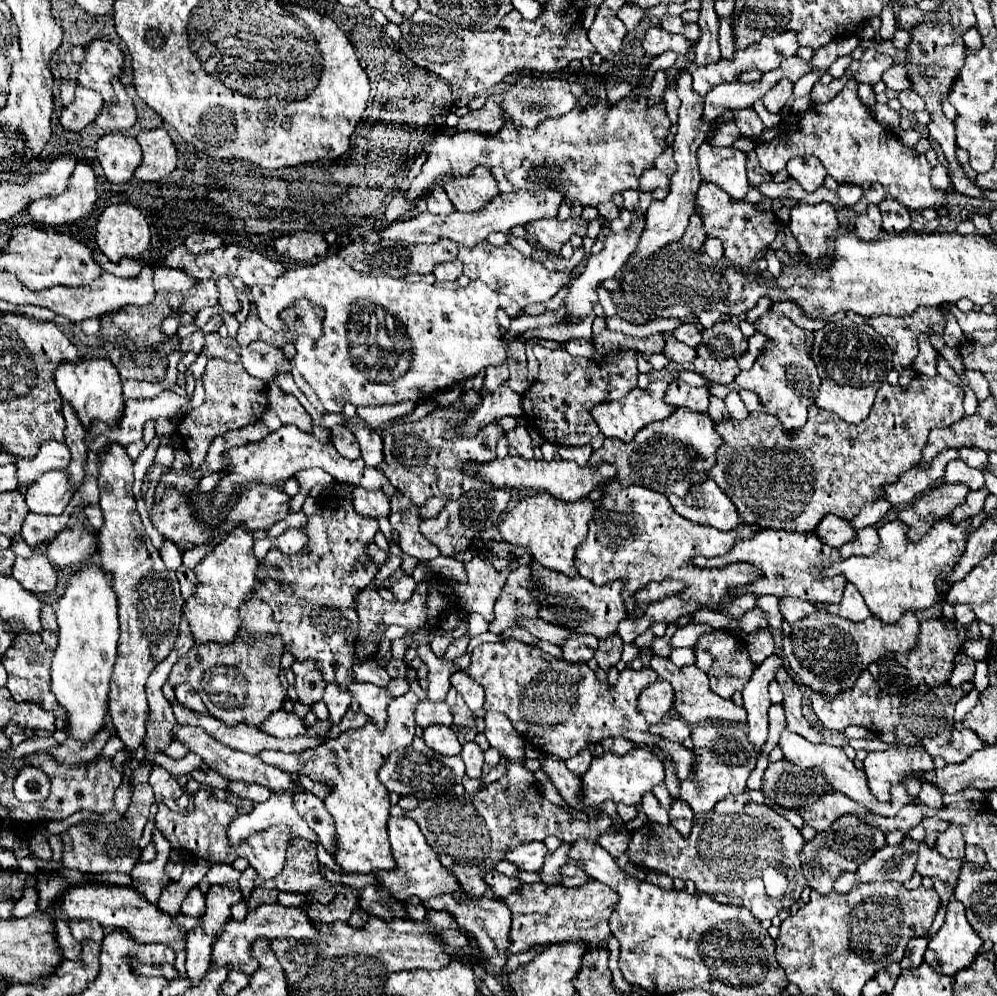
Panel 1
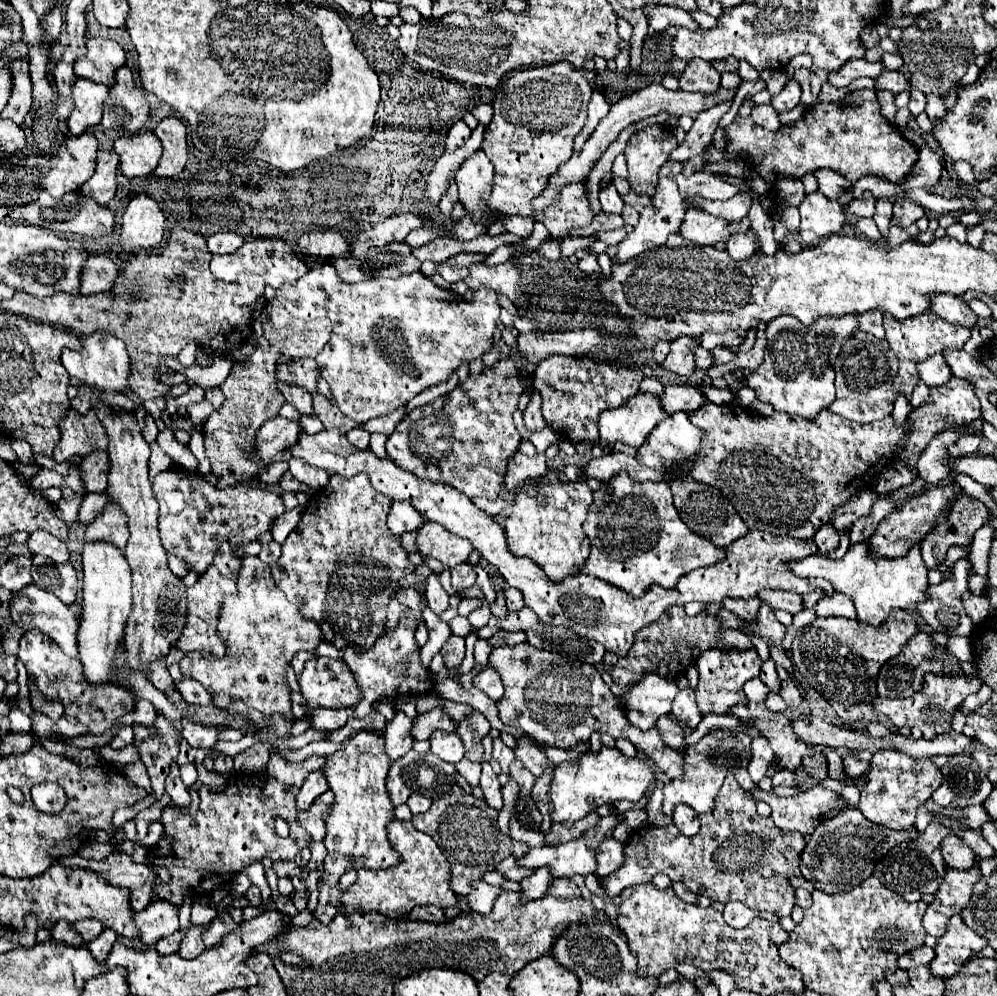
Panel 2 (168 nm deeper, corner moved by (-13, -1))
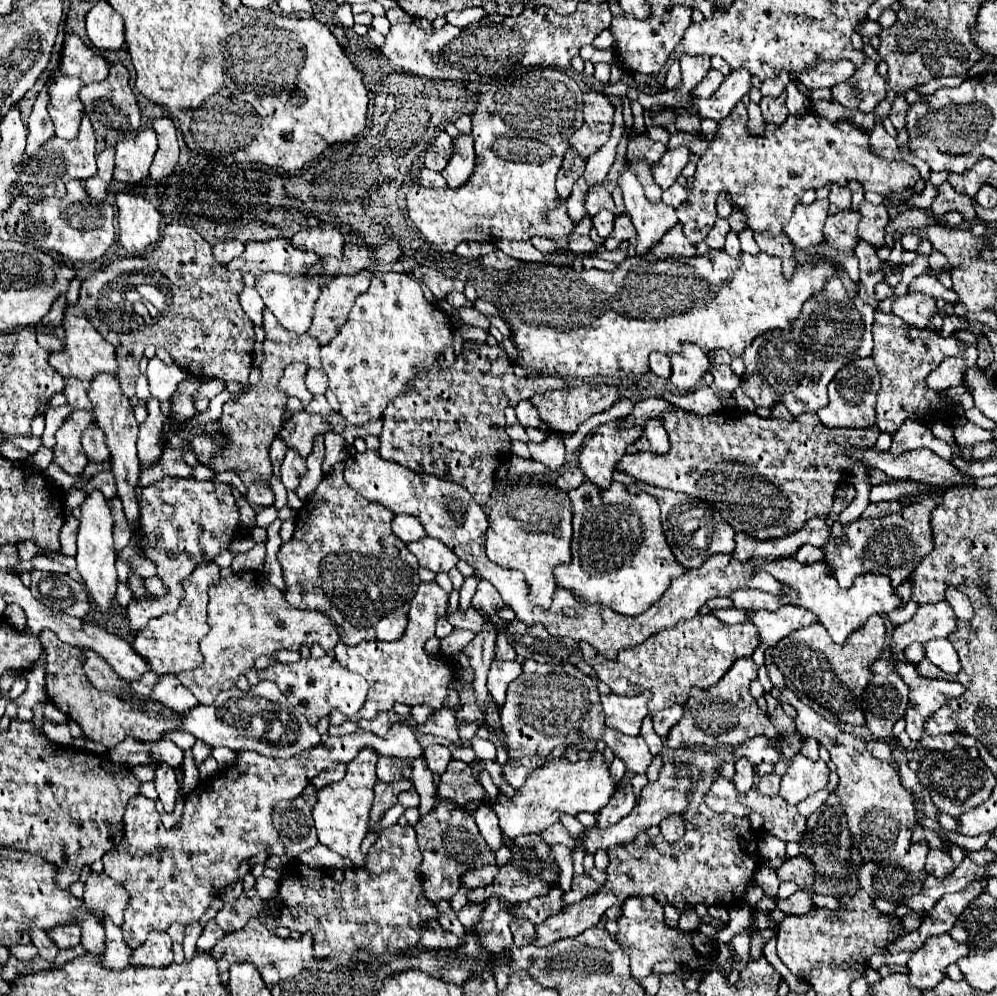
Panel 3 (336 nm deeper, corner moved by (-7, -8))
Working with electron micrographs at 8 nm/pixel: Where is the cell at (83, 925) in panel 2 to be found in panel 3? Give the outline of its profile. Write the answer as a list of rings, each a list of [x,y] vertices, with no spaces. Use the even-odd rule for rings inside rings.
[[[76,924],[74,926],[58,926],[58,928],[50,930],[48,934],[56,942],[58,948],[74,948],[80,944],[80,938],[82,938],[82,930]]]

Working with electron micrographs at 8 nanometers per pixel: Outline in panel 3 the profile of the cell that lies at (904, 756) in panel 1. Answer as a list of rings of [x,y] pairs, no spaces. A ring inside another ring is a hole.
[[[786,686],[784,688],[781,697],[781,702],[788,702],[796,708],[796,730],[806,736],[806,738],[816,738],[822,746],[826,746],[826,750],[830,752],[832,756],[832,762],[836,766],[836,772],[840,776],[840,782],[836,786],[836,792],[840,796],[840,802],[844,804],[844,812],[848,816],[848,826],[850,826],[850,832],[852,832],[852,840],[856,842],[860,854],[864,860],[886,860],[886,858],[902,858],[906,852],[908,852],[908,846],[910,846],[910,836],[912,836],[912,828],[916,826],[916,812],[914,812],[914,806],[912,806],[912,796],[906,788],[902,788],[900,784],[900,776],[896,772],[896,768],[890,764],[890,762],[884,762],[884,760],[878,760],[874,758],[868,750],[866,750],[866,744],[856,738],[854,734],[850,732],[842,732],[838,726],[834,726],[832,722],[824,720],[820,714],[816,714],[810,706],[806,706],[804,702],[800,702],[800,698]]]

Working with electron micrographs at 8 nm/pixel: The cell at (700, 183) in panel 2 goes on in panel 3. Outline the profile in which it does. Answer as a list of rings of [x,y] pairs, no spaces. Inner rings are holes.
[[[675,182],[668,190],[662,193],[662,202],[666,202],[668,206],[678,206],[686,201],[688,197],[688,189]]]

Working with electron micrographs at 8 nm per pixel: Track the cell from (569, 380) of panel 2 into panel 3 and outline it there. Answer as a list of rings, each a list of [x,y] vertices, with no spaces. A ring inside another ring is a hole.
[[[586,384],[568,386],[568,388],[550,390],[546,394],[540,394],[540,396],[532,398],[534,406],[540,412],[542,422],[548,424],[552,434],[560,434],[560,436],[572,436],[584,420],[588,420],[596,412],[610,410],[618,400],[620,400],[620,388],[618,386],[608,386],[608,384],[602,384],[602,386],[586,386]]]

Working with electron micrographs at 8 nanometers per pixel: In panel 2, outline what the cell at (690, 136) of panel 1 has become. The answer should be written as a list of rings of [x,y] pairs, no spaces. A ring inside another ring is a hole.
[[[690,59],[680,75],[680,89],[688,91],[716,91],[720,87],[720,73],[710,61]]]

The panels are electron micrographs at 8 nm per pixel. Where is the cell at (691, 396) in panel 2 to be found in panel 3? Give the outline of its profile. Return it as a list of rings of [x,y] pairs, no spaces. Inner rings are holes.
[[[646,398],[634,406],[634,410],[624,418],[622,426],[642,426],[650,418],[662,418],[662,414],[670,412],[672,406],[662,398]]]

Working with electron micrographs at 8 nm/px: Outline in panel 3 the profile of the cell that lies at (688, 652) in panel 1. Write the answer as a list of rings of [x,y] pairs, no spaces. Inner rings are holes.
[[[672,704],[670,708],[664,708],[664,710],[658,710],[652,714],[652,722],[654,722],[654,730],[664,738],[670,728],[680,720],[682,716],[682,706],[680,704]]]

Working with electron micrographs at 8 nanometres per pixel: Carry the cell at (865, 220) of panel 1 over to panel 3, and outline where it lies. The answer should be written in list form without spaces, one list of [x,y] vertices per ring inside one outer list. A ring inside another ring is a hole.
[[[862,200],[858,206],[858,212],[862,214],[862,220],[858,224],[858,236],[866,240],[872,246],[882,246],[884,244],[884,228],[888,224],[888,208],[882,204],[870,204]]]

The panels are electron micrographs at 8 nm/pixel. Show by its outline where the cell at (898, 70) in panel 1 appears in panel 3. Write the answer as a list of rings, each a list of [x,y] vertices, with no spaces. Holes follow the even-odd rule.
[[[866,58],[864,66],[856,70],[854,78],[832,88],[834,100],[846,108],[872,112],[880,100],[886,98],[886,80],[878,74],[876,62]]]

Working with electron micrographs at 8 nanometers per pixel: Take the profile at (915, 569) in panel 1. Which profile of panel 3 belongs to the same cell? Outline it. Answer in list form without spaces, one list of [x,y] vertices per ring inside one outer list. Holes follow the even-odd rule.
[[[784,558],[776,562],[766,562],[766,572],[770,572],[776,580],[796,588],[800,592],[800,598],[796,602],[790,602],[788,598],[780,598],[782,604],[796,604],[802,608],[812,610],[818,616],[818,622],[824,624],[828,634],[832,636],[834,642],[842,644],[866,618],[872,614],[888,614],[896,610],[902,604],[902,598],[896,594],[896,588],[892,588],[890,578],[884,574],[862,574],[856,576],[854,586],[850,590],[842,590],[834,578],[834,572],[826,566],[824,560],[814,562],[814,564],[800,564],[794,558]]]

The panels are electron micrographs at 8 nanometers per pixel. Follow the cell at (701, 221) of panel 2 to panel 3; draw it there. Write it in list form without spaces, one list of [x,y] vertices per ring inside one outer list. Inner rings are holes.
[[[676,224],[660,242],[652,248],[654,254],[678,254],[678,256],[694,256],[698,254],[696,244],[682,234],[682,224]]]

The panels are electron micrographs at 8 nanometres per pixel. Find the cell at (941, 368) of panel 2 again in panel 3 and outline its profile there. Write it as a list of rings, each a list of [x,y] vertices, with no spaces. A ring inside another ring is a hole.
[[[960,330],[956,334],[962,338],[962,342],[968,342],[970,346],[962,354],[958,354],[954,358],[946,358],[946,362],[942,362],[928,376],[928,380],[926,380],[928,384],[926,386],[930,386],[930,390],[934,390],[934,392],[942,392],[948,386],[962,384],[960,382],[962,380],[962,370],[968,370],[968,368],[976,366],[976,358],[978,358],[978,352],[976,352],[976,336],[970,330]]]

